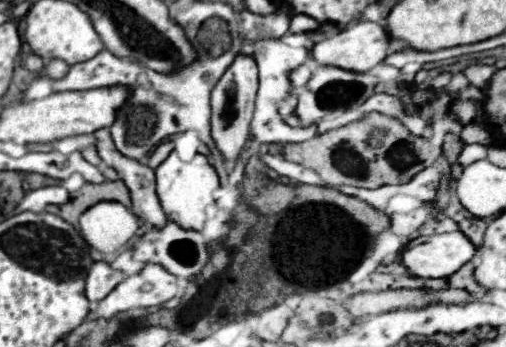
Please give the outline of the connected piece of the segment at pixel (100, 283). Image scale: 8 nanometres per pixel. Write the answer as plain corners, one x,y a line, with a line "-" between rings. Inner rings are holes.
96,261
92,263
88,275
86,275
86,287
84,287
84,295
90,303
98,303
100,299
104,299
120,281
124,279
124,275
120,271
110,269
108,263

